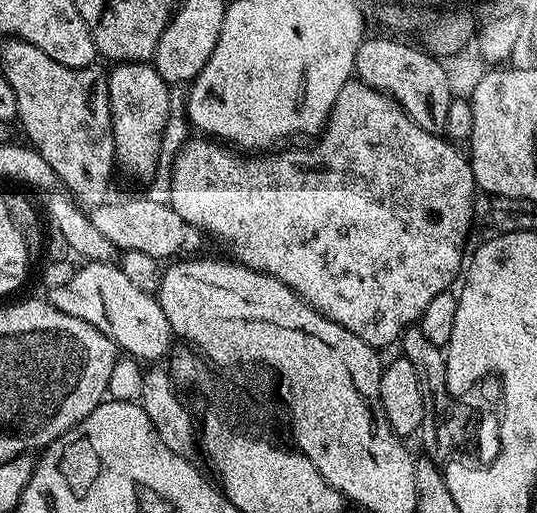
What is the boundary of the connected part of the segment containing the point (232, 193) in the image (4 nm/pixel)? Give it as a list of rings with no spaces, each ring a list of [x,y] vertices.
[[[357,81],[346,83],[344,89],[340,89],[340,97],[336,97],[336,105],[332,105],[324,133],[317,136],[318,144],[307,151],[278,149],[265,157],[259,157],[254,153],[239,153],[217,139],[194,138],[198,139],[185,140],[182,143],[171,169],[168,202],[176,213],[207,236],[210,234],[222,239],[223,245],[231,251],[229,254],[237,262],[284,281],[284,285],[288,285],[308,305],[348,329],[348,333],[356,333],[356,337],[360,337],[360,341],[364,341],[369,347],[383,349],[389,343],[397,344],[403,331],[421,320],[424,309],[428,309],[428,301],[432,301],[432,297],[442,291],[450,291],[454,278],[457,275],[459,278],[464,267],[464,256],[467,254],[466,238],[470,235],[470,222],[474,219],[474,195],[476,196],[476,184],[469,158],[463,152],[461,155],[458,152],[461,150],[442,135],[420,129],[420,125],[416,125],[416,121],[412,121],[408,113],[404,113],[404,109],[390,96]]]

